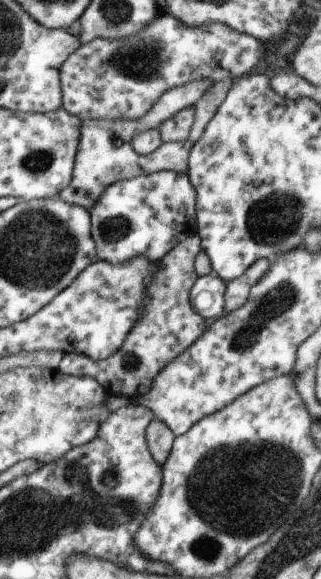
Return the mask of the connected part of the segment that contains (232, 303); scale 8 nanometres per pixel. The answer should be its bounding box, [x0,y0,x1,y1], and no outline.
[225,258,270,314]

